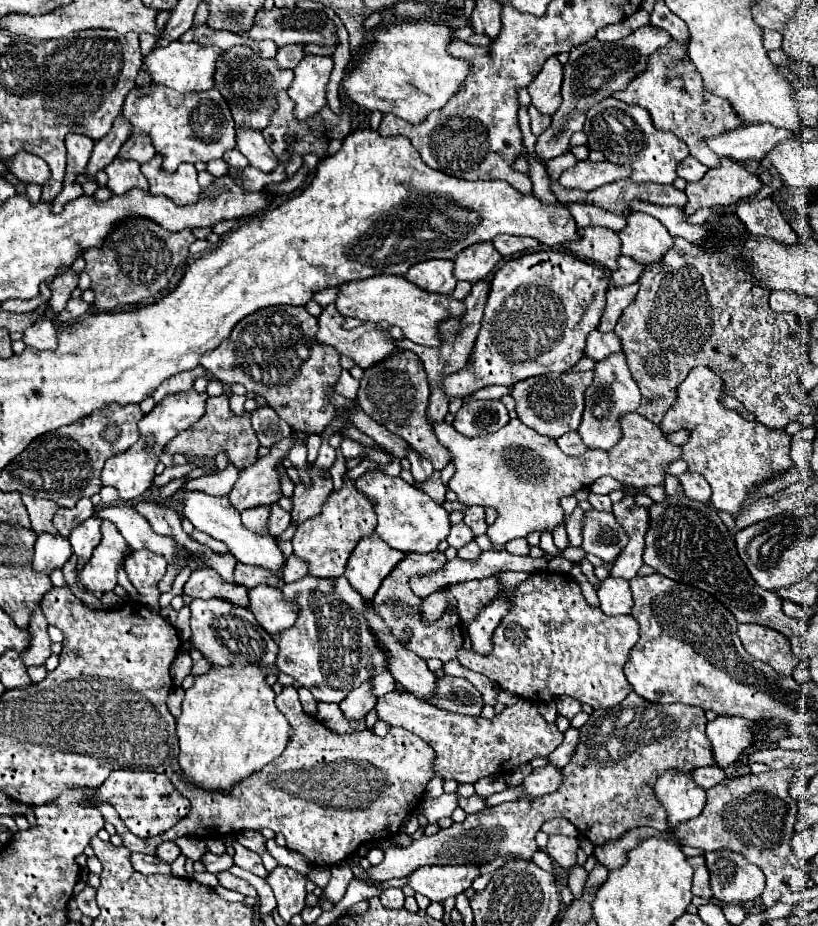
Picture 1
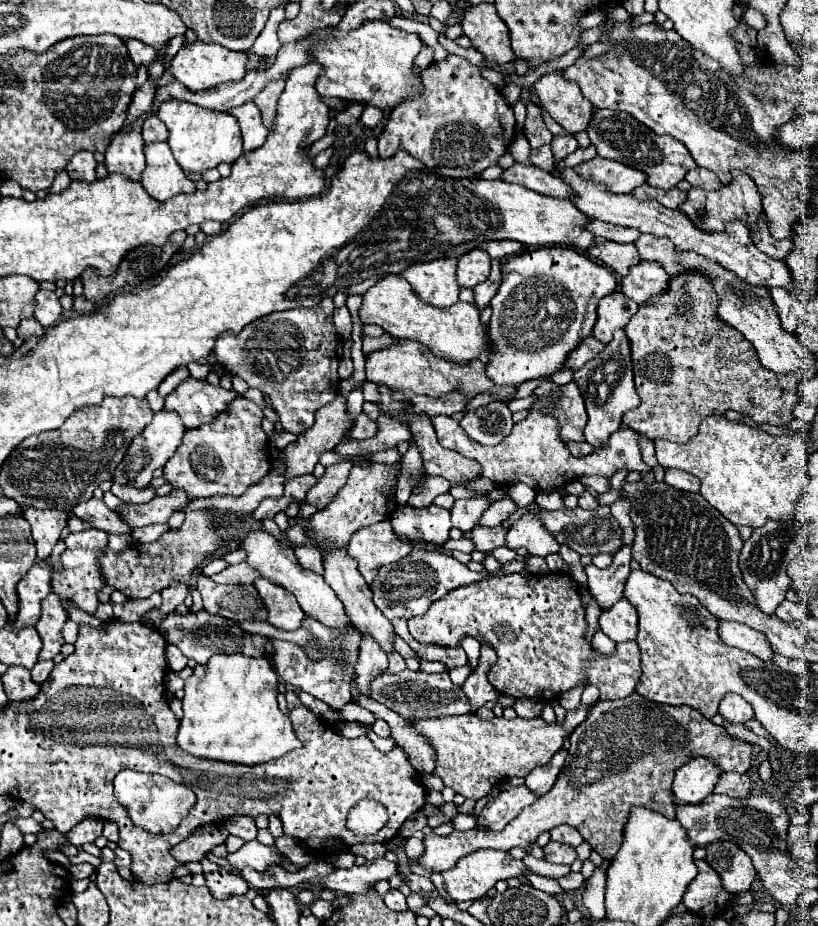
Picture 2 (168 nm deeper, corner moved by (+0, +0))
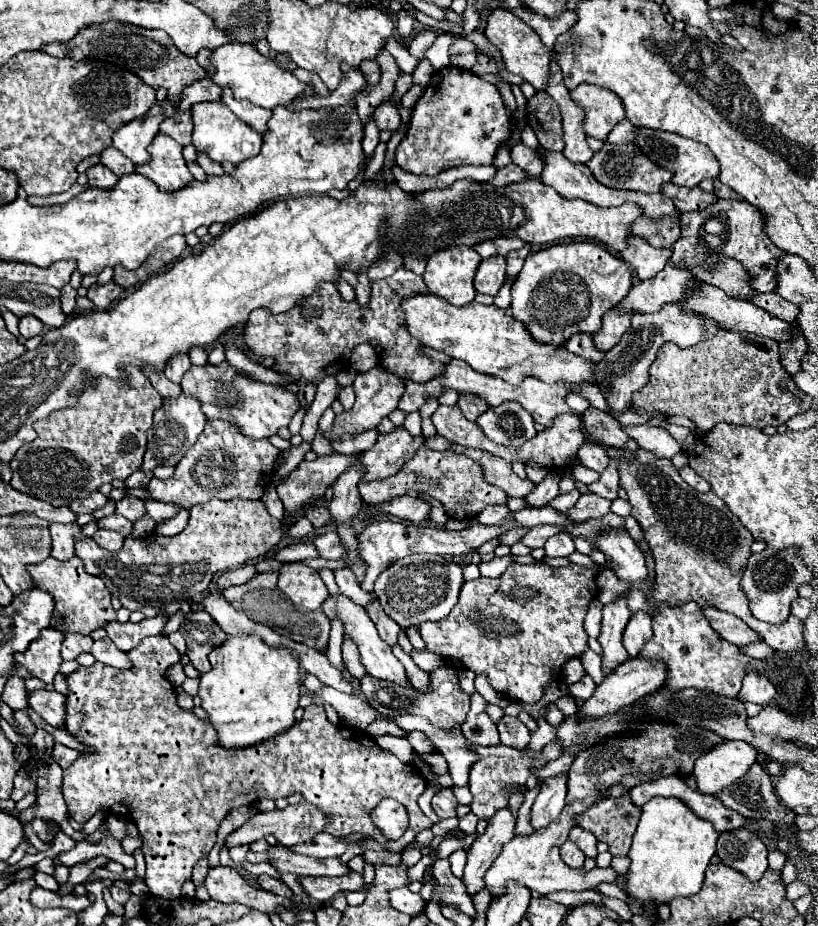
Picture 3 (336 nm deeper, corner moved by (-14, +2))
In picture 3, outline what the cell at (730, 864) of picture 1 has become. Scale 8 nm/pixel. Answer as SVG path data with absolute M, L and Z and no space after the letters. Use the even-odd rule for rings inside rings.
M748 828L720 834L716 844L716 854L722 858L726 866L742 872L752 882L760 880L768 868L768 862L766 862L768 848Z

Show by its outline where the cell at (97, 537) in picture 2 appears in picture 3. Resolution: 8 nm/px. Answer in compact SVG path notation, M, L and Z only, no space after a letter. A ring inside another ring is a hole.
M96 530L94 536L92 536L92 540L94 540L100 548L104 548L104 550L108 550L108 552L116 552L116 550L120 550L124 536L118 534L118 532L112 532L112 530Z

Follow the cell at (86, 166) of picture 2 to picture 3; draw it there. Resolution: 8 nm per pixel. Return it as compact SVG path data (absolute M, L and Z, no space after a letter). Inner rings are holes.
M94 164L92 168L86 170L86 176L88 176L90 186L112 186L112 182L116 182L116 178L118 178L104 164Z

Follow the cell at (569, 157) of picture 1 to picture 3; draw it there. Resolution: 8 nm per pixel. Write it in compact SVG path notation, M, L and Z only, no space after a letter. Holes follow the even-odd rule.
M622 120L622 122L618 122L618 124L612 128L612 132L608 134L606 142L610 142L610 144L626 144L626 142L632 140L632 134L634 134L632 122L630 122L630 120Z

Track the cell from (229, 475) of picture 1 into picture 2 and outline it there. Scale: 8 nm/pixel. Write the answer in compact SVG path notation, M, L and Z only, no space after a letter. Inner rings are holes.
M174 490L168 496L156 496L146 504L122 504L116 512L126 516L128 524L148 526L148 524L166 524L168 518L180 508L188 506L188 496L182 490Z

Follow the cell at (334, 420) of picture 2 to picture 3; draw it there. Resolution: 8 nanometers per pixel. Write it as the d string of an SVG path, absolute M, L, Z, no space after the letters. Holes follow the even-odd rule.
M372 368L368 372L362 372L354 380L354 392L356 392L356 402L352 410L338 414L334 432L324 432L326 440L336 440L342 434L360 434L370 428L376 428L384 416L388 416L400 400L400 394L404 392L404 386L400 386L400 378L396 378L390 372L382 372L380 368Z

